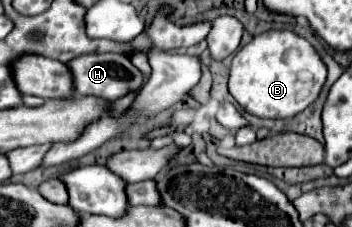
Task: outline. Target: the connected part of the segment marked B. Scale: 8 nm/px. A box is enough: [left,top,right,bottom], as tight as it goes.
[229,30,327,118]

